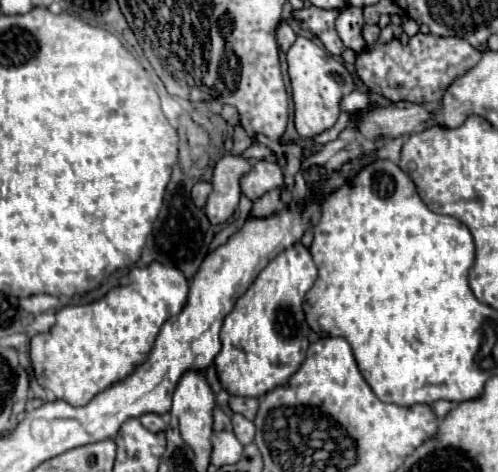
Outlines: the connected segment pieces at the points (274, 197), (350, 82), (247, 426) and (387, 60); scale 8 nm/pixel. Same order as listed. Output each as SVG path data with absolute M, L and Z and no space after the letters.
M278 187L275 190L267 193L264 199L258 199L258 201L254 201L254 207L252 207L252 211L250 211L250 213L258 215L258 217L266 217L266 215L274 213L274 211L278 209L281 194L282 187Z
M298 37L294 45L286 51L288 61L288 75L292 83L292 97L294 97L294 123L296 131L302 137L314 137L326 129L330 129L340 115L338 103L342 95L348 95L354 91L354 79L350 71L346 69L346 81L344 79L344 65L336 61L324 47L318 47L314 41L306 37Z
M238 413L232 415L232 425L234 425L234 435L240 439L242 445L248 445L254 439L254 423Z
M364 25L362 37L366 41L366 47L356 55L354 67L358 67L356 75L366 85L366 89L392 103L410 101L416 105L424 105L426 109L434 109L440 103L442 93L448 87L448 81L452 83L452 79L464 75L482 57L482 53L478 53L468 41L460 37L416 33L414 37L410 37L406 45L402 45L400 39L380 43L378 25Z

